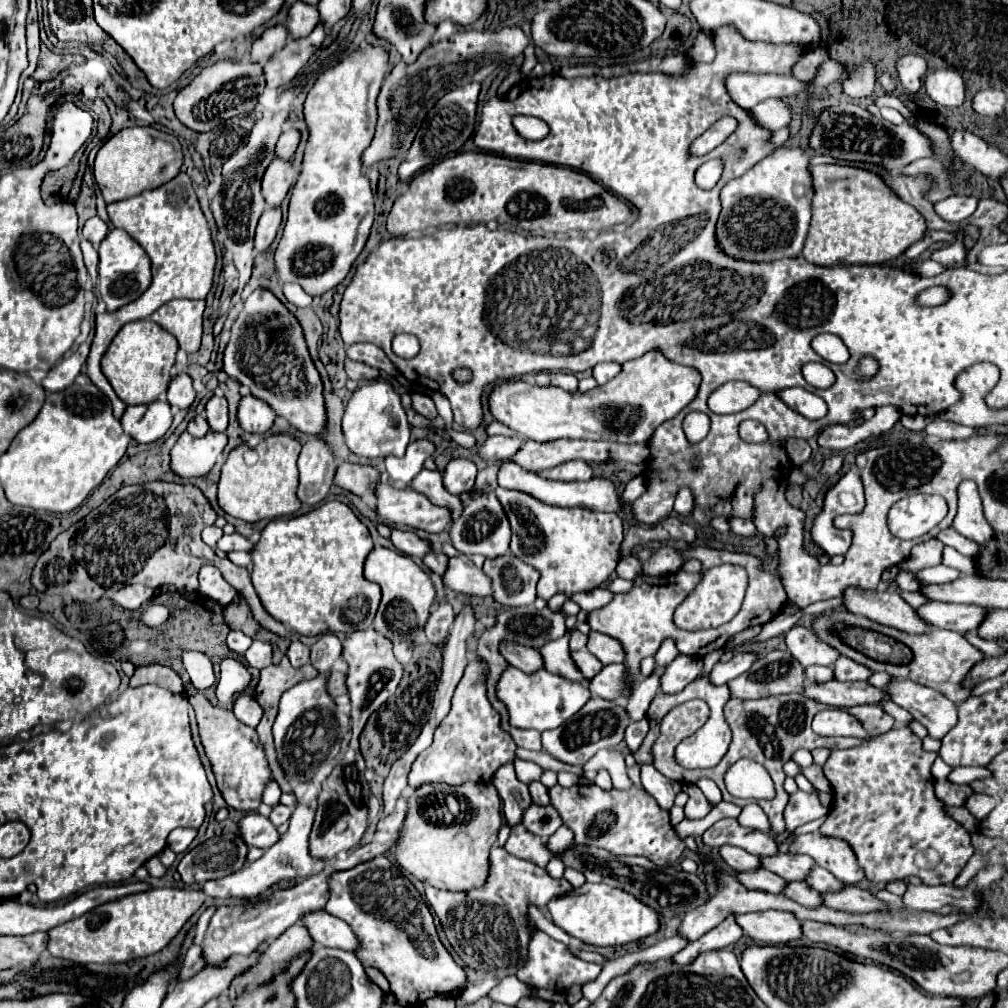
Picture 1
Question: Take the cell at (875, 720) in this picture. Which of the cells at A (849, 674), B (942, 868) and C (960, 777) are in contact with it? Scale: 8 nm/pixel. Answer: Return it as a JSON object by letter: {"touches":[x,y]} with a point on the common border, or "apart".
{"A":"apart","B":{"touches":[881,733]},"C":"apart"}

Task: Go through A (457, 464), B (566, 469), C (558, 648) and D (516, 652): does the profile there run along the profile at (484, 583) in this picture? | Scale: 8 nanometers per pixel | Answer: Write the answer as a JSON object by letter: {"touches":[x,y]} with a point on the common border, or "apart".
{"A":"apart","B":"apart","C":"apart","D":"apart"}

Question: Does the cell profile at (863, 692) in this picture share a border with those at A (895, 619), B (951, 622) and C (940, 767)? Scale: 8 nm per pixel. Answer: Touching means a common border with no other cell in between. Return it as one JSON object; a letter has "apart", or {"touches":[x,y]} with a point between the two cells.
{"A":"apart","B":"apart","C":"apart"}

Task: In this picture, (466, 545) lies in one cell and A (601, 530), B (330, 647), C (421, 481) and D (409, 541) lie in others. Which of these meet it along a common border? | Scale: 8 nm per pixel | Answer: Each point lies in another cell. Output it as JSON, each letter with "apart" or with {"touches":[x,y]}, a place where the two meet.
{"A":{"touches":[507,518]},"B":"apart","C":{"touches":[460,514]},"D":"apart"}

